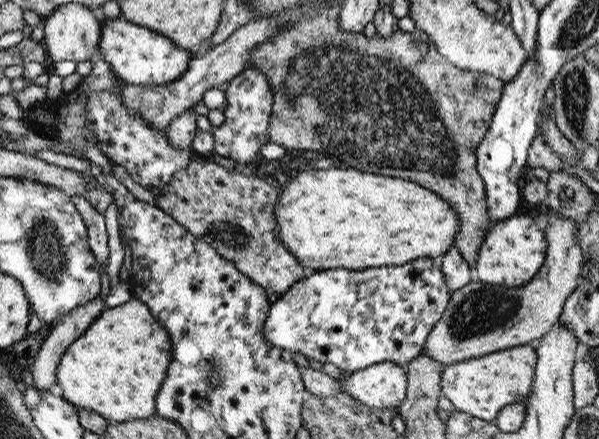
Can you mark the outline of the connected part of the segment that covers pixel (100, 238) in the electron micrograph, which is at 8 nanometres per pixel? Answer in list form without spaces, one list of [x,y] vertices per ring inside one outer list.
[[[81,194],[72,195],[73,203],[77,211],[81,214],[88,231],[88,243],[99,260],[99,269],[109,265],[108,235],[106,231],[106,221],[103,214],[95,211],[88,198]]]

